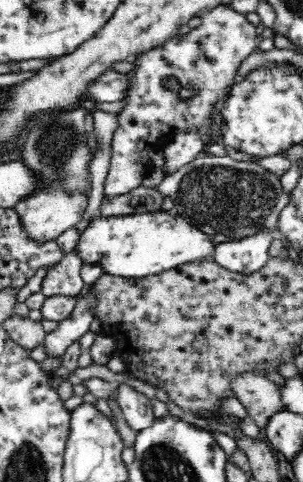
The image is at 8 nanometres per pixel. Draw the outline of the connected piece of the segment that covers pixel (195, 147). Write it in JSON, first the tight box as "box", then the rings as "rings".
{"box":[161,130,205,176],"rings":[[[197,130],[174,134],[172,140],[167,142],[164,148],[161,149],[165,156],[165,176],[174,174],[184,164],[192,162],[202,152],[204,146],[205,143],[197,133]]]}

